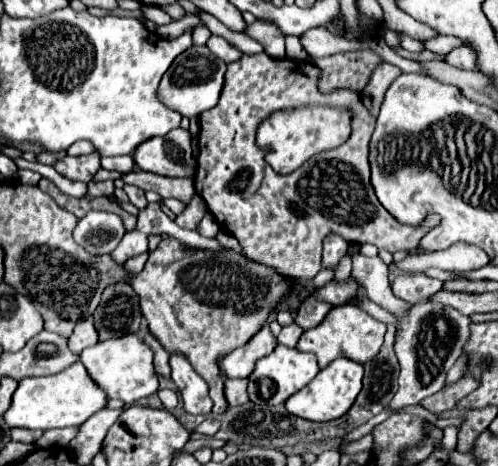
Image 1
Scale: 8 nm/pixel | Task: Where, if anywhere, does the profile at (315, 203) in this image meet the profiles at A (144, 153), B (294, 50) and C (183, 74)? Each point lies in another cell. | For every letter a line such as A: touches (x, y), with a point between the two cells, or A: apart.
A: touches (196, 168)
B: touches (296, 59)
C: touches (220, 93)

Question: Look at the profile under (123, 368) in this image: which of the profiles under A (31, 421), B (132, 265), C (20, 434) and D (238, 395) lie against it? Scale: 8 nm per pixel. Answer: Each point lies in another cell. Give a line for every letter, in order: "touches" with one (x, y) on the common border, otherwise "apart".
A: touches (93, 379)
B: apart
C: apart
D: apart

